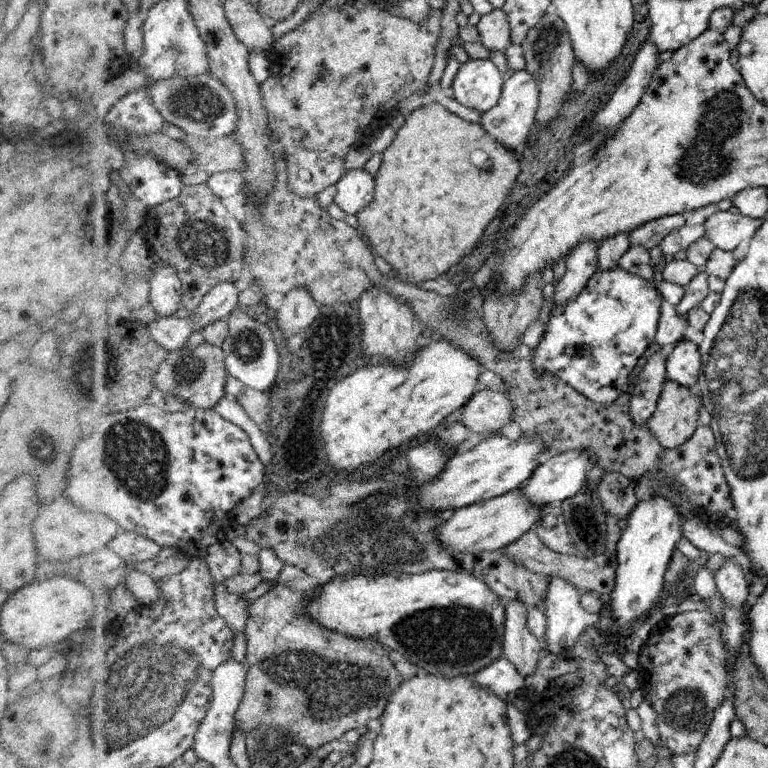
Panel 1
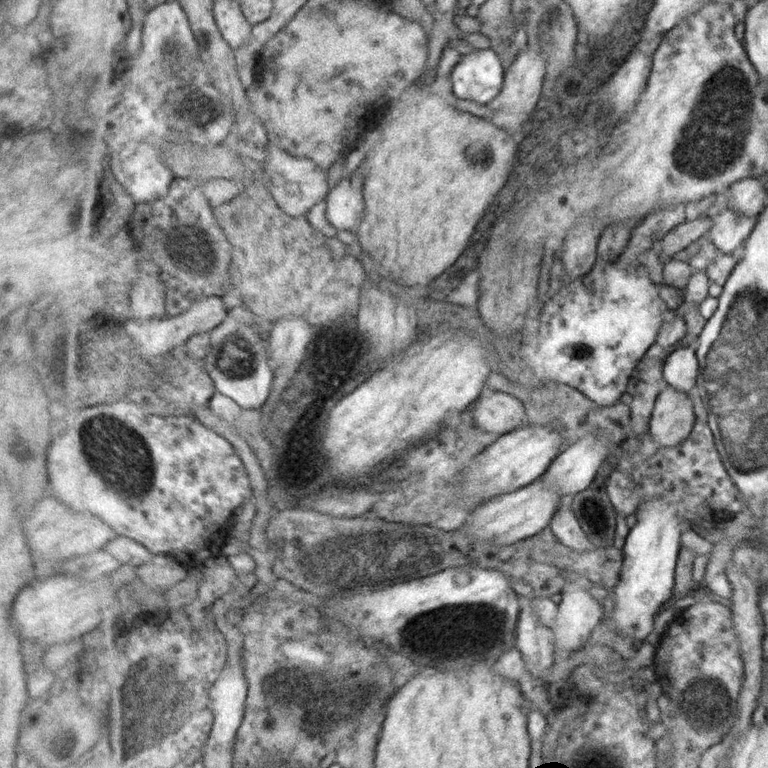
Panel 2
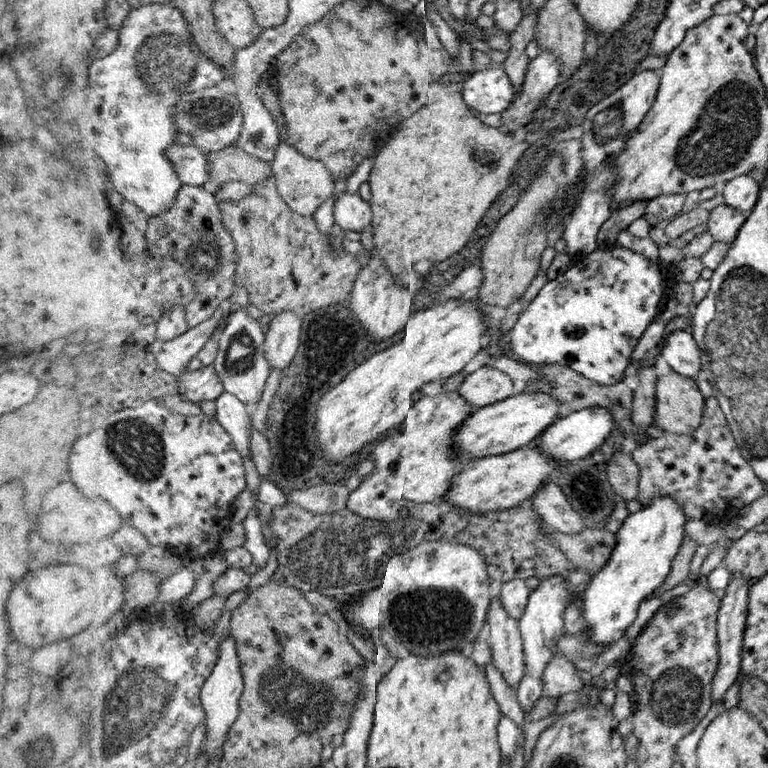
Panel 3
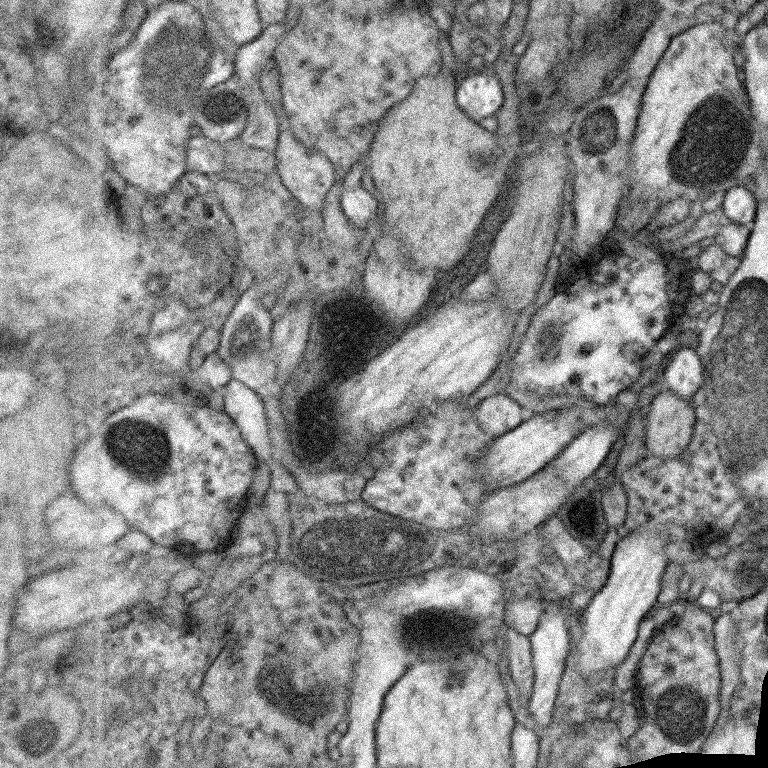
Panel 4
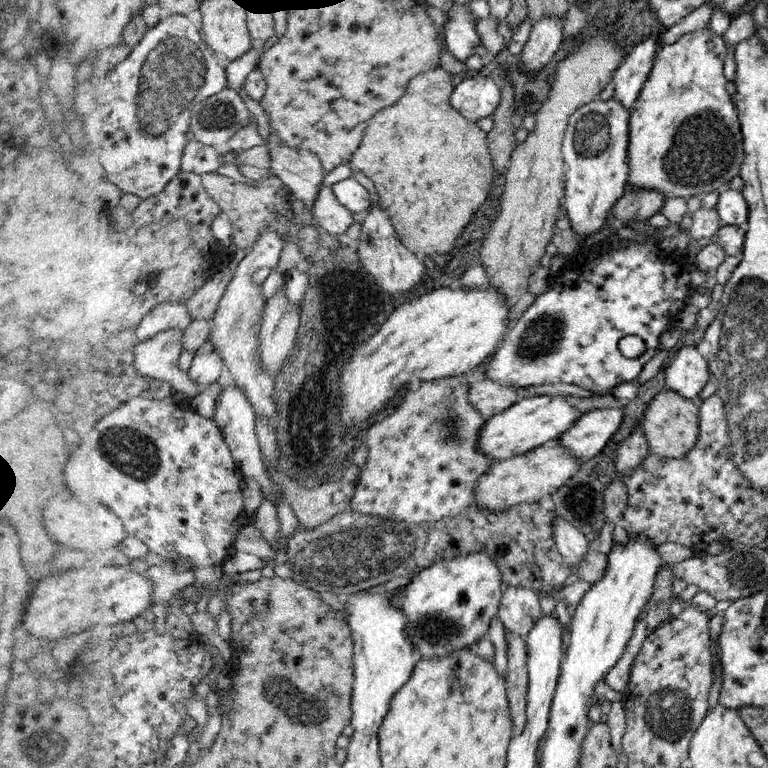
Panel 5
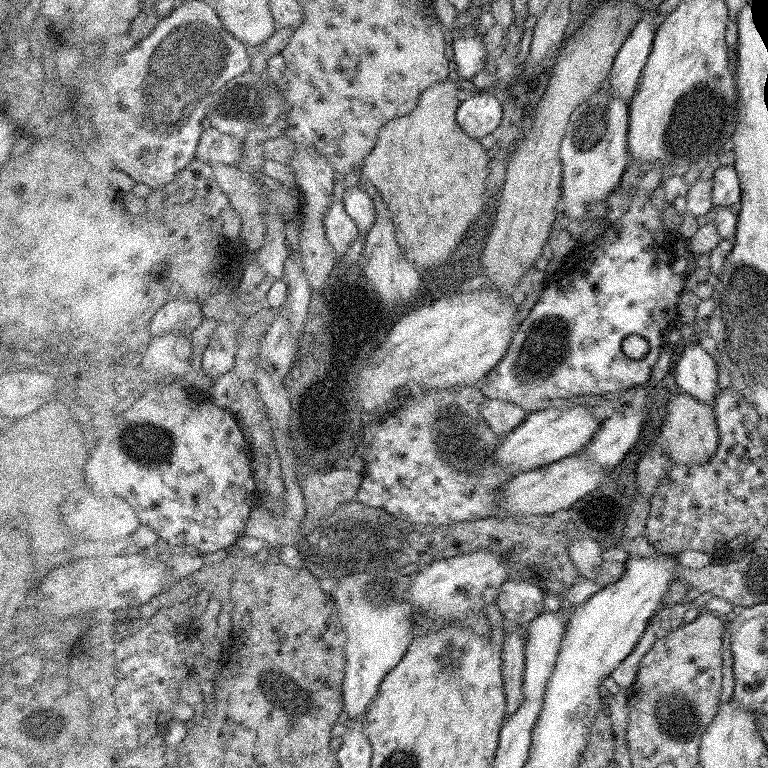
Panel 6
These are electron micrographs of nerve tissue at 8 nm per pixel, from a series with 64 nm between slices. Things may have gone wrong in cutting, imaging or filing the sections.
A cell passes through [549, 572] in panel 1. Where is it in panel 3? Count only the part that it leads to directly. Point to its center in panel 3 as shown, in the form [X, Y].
[591, 550]

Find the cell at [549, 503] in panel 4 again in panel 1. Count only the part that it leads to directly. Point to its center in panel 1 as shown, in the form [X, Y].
[487, 527]

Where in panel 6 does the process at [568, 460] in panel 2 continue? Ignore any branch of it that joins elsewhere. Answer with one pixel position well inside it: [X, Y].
[624, 429]

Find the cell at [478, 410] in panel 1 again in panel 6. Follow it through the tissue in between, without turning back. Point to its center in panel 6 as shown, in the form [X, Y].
[504, 416]

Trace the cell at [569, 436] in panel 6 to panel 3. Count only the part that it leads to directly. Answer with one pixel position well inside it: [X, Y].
[495, 430]

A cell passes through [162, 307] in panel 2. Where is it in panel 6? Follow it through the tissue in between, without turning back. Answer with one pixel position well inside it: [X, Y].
[178, 316]

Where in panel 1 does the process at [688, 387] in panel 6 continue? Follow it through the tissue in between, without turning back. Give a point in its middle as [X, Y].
[683, 367]

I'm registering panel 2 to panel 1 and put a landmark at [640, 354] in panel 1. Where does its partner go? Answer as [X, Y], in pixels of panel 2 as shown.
[638, 357]

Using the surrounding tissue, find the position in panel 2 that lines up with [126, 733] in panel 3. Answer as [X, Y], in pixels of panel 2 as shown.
[142, 727]

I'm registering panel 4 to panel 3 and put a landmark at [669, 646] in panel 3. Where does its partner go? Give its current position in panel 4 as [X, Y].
[671, 663]

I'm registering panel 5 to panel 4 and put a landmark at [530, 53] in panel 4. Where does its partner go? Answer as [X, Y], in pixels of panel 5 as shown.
[527, 53]

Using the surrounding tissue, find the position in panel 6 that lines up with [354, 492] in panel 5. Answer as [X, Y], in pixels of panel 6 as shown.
[363, 483]

